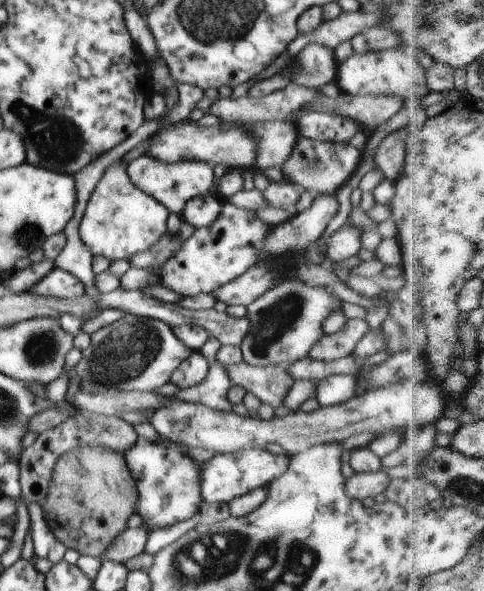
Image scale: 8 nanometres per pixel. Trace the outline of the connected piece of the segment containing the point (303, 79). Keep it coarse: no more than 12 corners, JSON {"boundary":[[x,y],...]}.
{"boundary":[[309,44],[297,54],[293,83],[315,89],[335,83],[331,48]]}

